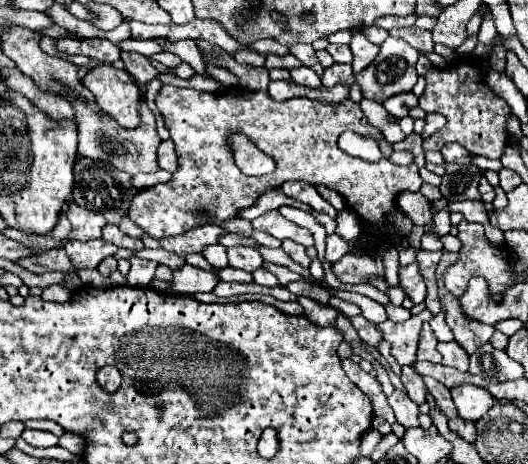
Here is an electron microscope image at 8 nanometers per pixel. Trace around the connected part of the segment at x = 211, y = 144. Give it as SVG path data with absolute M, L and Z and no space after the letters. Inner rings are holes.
M162 86L156 98L156 106L176 146L178 170L166 184L140 190L132 198L128 210L130 220L152 238L176 236L186 232L186 228L190 230L198 226L196 212L208 212L220 220L230 220L236 216L236 210L252 206L256 198L268 188L280 188L286 180L304 180L310 184L324 184L326 188L332 188L344 196L346 206L364 222L366 242L362 248L374 252L382 244L388 244L384 234L388 232L392 216L398 212L396 196L404 190L420 190L422 186L418 166L398 166L388 160L392 146L386 142L384 134L366 120L360 104L352 102L350 98L340 104L328 104L310 98L290 98L276 102L266 90L254 92L240 86L220 90L216 94ZM240 126L244 126L244 134L264 154L274 158L274 174L246 176L236 168L226 138L230 132L238 132ZM346 130L376 138L384 156L380 164L368 164L360 158L344 154L336 146L336 140Z

